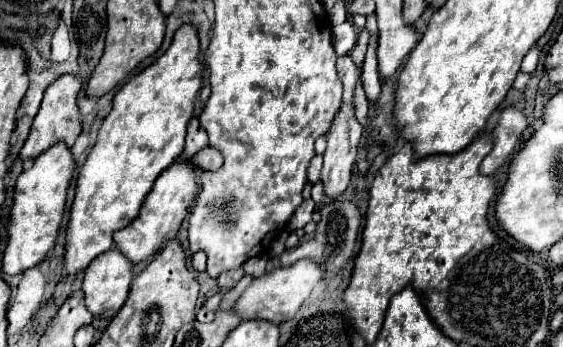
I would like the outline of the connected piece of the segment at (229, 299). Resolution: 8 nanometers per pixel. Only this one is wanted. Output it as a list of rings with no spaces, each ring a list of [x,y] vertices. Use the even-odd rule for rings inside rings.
[[[245,274],[243,278],[237,283],[235,288],[224,294],[223,299],[219,306],[220,309],[225,311],[232,309],[235,302],[244,292],[245,288],[247,288],[250,285],[253,279],[254,278],[252,276]]]

